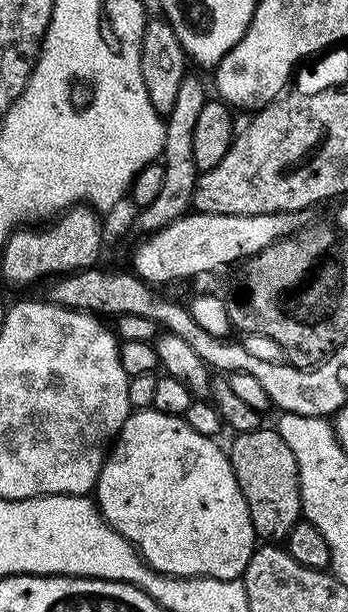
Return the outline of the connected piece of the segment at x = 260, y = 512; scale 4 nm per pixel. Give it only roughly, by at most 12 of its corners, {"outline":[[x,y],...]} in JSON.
{"outline":[[277,427],[239,432],[228,455],[254,535],[303,519],[296,454]]}

